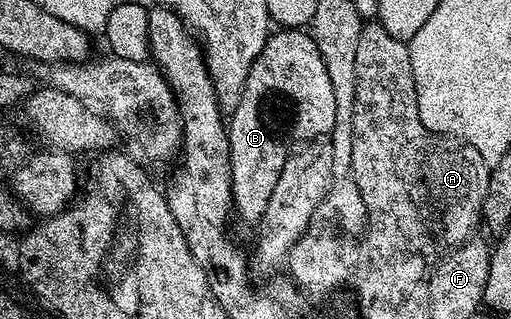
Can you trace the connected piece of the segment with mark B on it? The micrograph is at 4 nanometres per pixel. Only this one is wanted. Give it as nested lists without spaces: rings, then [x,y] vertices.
[[[302,29],[275,30],[266,40],[264,49],[260,49],[248,73],[248,81],[244,81],[244,93],[240,93],[236,109],[228,115],[226,136],[230,142],[232,207],[237,218],[239,215],[246,223],[259,224],[284,163],[296,145],[329,136],[334,130],[335,121],[336,97],[332,93],[332,81],[328,81],[328,69],[324,69],[324,57],[320,57],[320,49],[316,49],[314,36]]]

